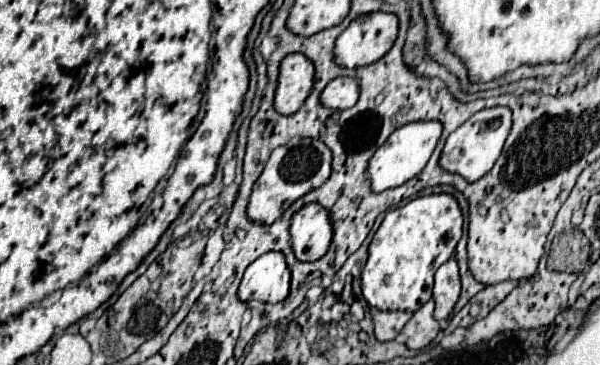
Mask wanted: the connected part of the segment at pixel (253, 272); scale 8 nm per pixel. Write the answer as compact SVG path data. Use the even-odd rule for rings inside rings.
M269 251L245 269L237 297L243 303L279 303L289 295L289 279L291 273L283 253Z

